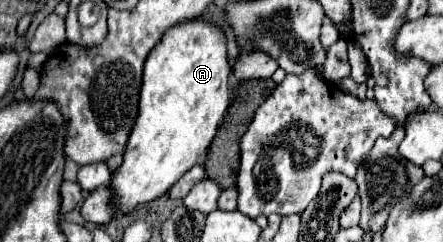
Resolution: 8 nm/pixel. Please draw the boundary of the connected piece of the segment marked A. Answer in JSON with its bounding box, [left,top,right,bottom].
[111,17,229,213]

